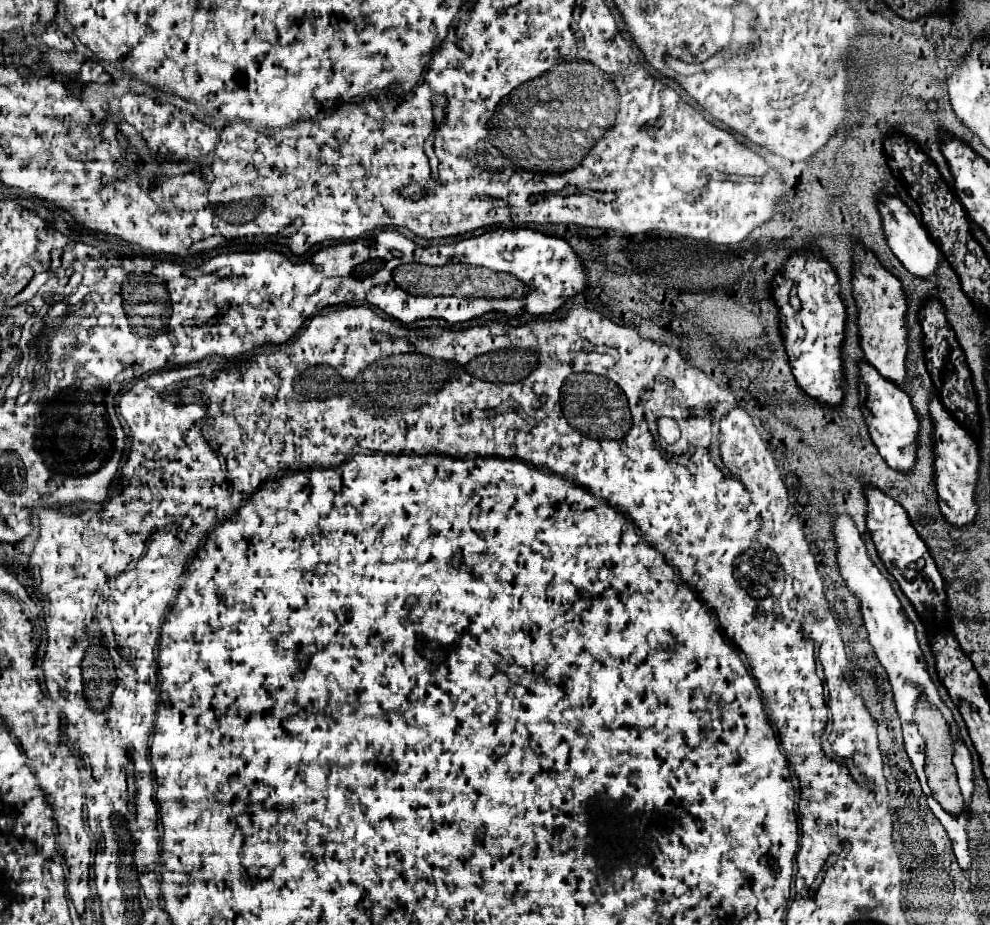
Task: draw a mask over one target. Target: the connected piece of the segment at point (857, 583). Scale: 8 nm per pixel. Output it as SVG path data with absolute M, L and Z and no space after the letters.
M834 513L834 537L836 537L836 545L838 545L840 573L846 579L850 591L856 593L860 603L862 603L862 615L864 615L864 625L868 629L868 639L874 645L876 655L878 655L880 663L884 665L884 669L886 669L886 673L890 677L890 683L892 683L894 703L896 703L896 709L898 709L898 715L900 715L900 721L902 721L902 729L904 729L906 753L908 753L908 757L912 761L912 767L914 767L914 771L918 775L918 781L920 781L922 789L928 789L926 775L924 775L924 757L926 757L924 747L926 745L924 745L924 739L918 733L918 727L916 727L912 717L914 717L914 707L916 707L916 701L918 701L920 695L926 693L926 699L932 705L936 705L938 709L944 707L942 699L940 699L940 695L936 691L936 685L932 683L932 679L928 675L926 659L924 659L924 655L920 651L912 621L906 617L898 597L892 591L890 581L870 561L870 557L866 553L866 545L860 539L858 529L854 527L852 519L846 513L842 513L842 515Z

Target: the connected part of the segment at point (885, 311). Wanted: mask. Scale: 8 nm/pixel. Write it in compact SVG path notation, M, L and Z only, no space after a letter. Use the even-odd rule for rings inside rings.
M866 249L858 253L858 273L854 273L854 299L858 305L860 345L868 363L874 365L884 379L896 383L898 387L906 387L910 383L906 369L906 295L902 291L902 283L892 273L882 269L878 259Z

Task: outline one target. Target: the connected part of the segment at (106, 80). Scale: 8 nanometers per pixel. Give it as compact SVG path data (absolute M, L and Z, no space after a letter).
M86 59L79 70L79 83L108 85L112 83L112 77L103 70L102 64L93 59Z

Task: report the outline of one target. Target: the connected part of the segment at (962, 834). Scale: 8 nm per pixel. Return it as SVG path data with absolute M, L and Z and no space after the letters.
M928 797L928 807L932 809L932 813L944 825L944 829L946 829L950 841L952 841L954 855L956 855L960 867L966 869L966 871L970 871L972 855L970 855L970 841L968 841L968 833L966 833L966 815L962 815L962 817L948 815L944 809L940 809L940 805L932 797Z

